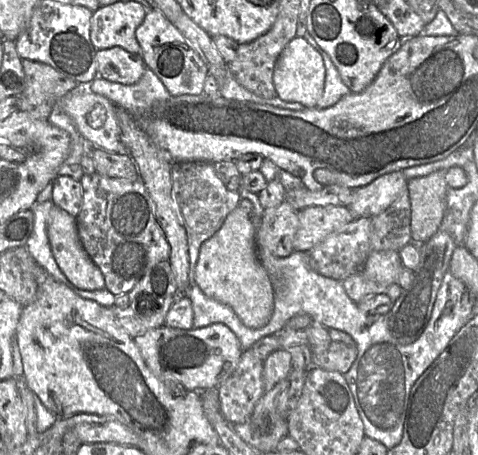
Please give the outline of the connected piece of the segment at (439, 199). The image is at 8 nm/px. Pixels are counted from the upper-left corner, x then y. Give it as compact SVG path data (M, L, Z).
M446 170L408 181L411 203L412 240L423 244L439 229L446 210L446 193L449 189Z

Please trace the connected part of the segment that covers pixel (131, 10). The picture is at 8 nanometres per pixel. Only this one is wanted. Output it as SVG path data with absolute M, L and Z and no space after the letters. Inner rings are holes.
M119 1L101 6L90 20L90 40L94 48L105 50L121 47L142 57L142 49L136 39L136 28L143 22L148 8L134 1Z

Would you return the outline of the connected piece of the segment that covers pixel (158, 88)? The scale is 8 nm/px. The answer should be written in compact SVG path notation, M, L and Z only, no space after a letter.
M147 67L135 84L123 85L97 76L87 88L106 97L116 106L123 107L132 116L142 115L155 103L168 100L172 96L160 79Z

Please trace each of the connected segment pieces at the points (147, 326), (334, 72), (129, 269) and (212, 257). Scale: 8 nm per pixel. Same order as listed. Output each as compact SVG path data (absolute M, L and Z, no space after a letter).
M179 294L177 296L167 297L163 305L158 308L158 311L151 316L139 315L132 307L121 309L113 306L111 309L117 324L121 326L130 337L135 339L149 330L165 326L166 316L180 296Z
M306 32L304 38L320 54L325 67L324 90L317 107L319 109L331 107L341 98L351 93L351 91L343 83L338 70L332 63L329 56L319 47L313 37Z
M95 172L84 174L80 183L82 207L76 216L76 223L82 246L102 272L105 288L116 297L128 294L156 264L170 258L170 246L156 219L153 201L141 178L129 181L102 176Z
M237 206L226 217L222 227L199 252L195 282L209 298L228 305L248 328L259 329L271 319L274 311L274 290L269 274L256 253L257 227L252 214Z

